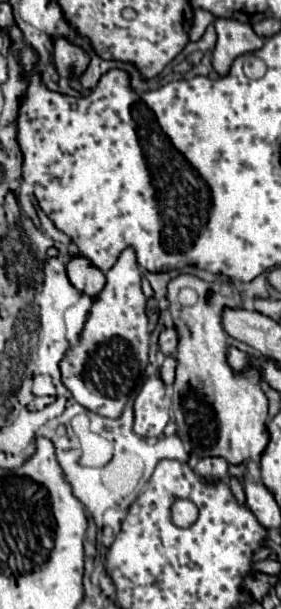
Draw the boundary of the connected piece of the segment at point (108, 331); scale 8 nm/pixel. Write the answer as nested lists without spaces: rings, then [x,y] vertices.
[[[125,248],[107,272],[105,288],[93,298],[77,344],[71,346],[59,362],[61,382],[83,408],[107,418],[117,418],[123,412],[129,394],[139,390],[149,352],[145,302],[147,298],[141,292],[141,270],[135,250]]]

